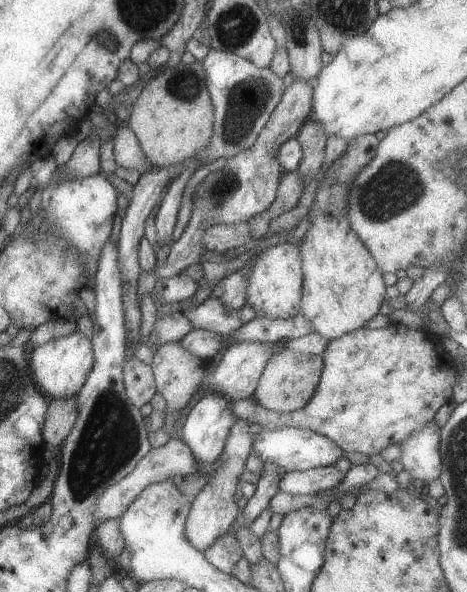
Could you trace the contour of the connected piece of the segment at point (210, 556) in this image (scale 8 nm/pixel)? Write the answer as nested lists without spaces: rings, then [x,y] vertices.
[[[233,533],[218,536],[217,540],[202,553],[214,567],[228,575],[233,574],[239,560],[244,557],[241,545]]]

